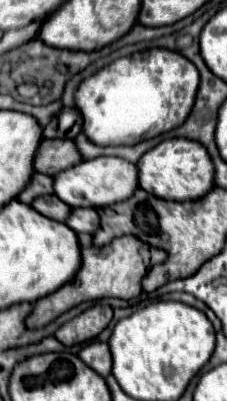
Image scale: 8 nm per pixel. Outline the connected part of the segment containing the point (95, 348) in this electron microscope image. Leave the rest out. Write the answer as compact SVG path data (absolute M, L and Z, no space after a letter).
M92 342L84 346L78 354L92 370L96 370L100 376L108 376L112 370L112 356L110 356L110 346L106 342Z

